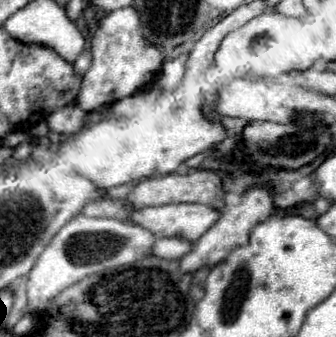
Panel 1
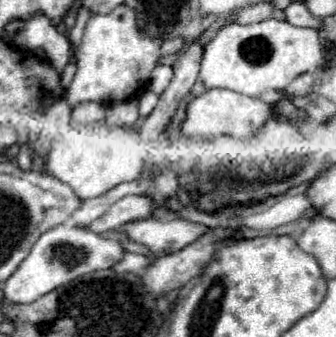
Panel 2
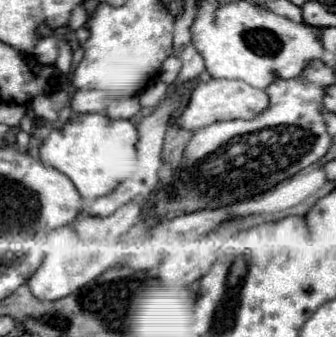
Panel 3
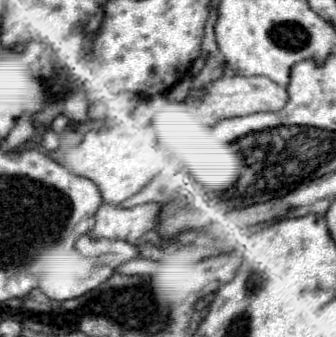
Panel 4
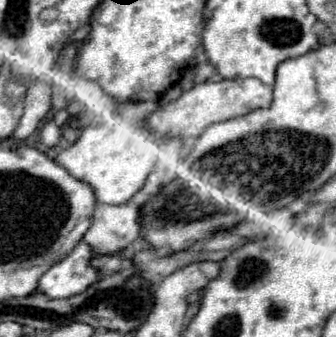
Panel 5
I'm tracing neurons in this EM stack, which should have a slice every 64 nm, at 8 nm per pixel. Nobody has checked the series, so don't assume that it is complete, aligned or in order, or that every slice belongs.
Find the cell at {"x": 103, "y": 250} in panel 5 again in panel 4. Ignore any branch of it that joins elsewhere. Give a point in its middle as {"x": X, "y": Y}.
{"x": 112, "y": 221}

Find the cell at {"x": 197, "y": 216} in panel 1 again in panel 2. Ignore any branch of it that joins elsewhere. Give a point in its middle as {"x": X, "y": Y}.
{"x": 162, "y": 238}

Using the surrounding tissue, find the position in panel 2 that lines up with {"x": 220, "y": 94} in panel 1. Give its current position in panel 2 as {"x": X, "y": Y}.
{"x": 200, "y": 109}

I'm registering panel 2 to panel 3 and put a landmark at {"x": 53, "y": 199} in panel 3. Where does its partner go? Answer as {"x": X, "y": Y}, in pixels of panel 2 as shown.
{"x": 47, "y": 206}

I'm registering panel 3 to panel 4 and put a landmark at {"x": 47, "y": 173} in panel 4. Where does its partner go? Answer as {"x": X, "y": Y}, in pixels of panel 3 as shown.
{"x": 16, "y": 164}

